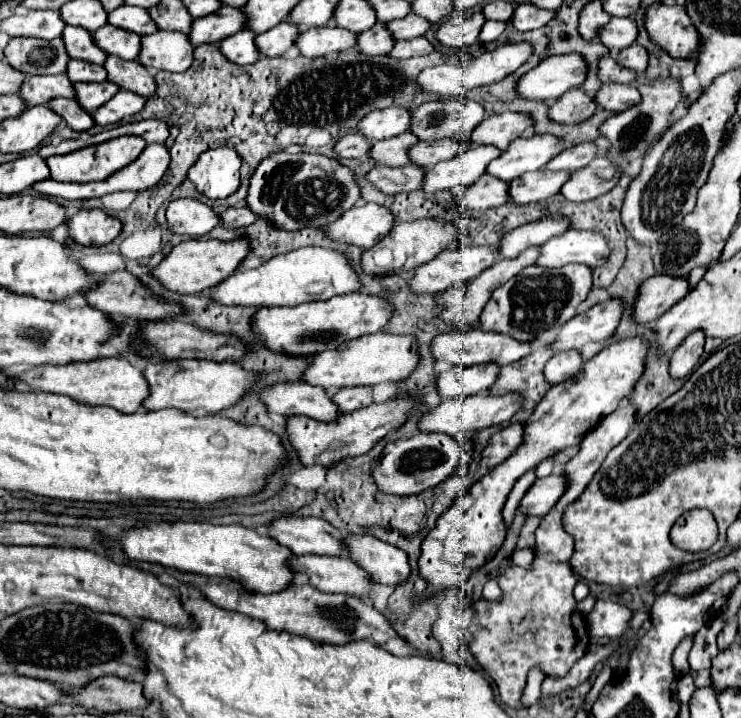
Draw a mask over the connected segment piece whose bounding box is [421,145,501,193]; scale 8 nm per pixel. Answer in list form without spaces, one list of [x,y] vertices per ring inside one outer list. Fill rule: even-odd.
[[[491,145],[471,147],[449,161],[441,161],[441,163],[425,169],[421,189],[425,193],[435,193],[435,191],[443,191],[443,189],[451,191],[455,187],[469,187],[473,183],[473,179],[479,179],[485,173],[485,167],[497,155],[501,155],[501,151]]]

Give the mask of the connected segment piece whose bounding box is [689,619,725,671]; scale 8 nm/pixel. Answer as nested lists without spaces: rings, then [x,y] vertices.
[[[717,619],[709,625],[705,625],[693,639],[693,649],[689,653],[689,667],[691,671],[701,671],[701,669],[709,669],[711,667],[711,659],[719,653],[715,637],[717,633],[725,627],[723,619]]]

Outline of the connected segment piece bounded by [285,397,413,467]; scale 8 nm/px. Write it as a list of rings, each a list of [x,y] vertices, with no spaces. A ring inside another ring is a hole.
[[[397,397],[397,399],[389,399],[385,403],[371,403],[369,407],[357,409],[353,413],[341,413],[339,419],[329,421],[329,423],[315,421],[315,419],[309,419],[305,415],[295,415],[295,417],[291,415],[291,417],[287,417],[285,429],[289,435],[291,447],[295,449],[301,465],[305,465],[305,467],[309,467],[309,465],[331,467],[331,465],[339,463],[341,459],[367,453],[389,431],[393,431],[401,423],[405,423],[407,413],[411,411],[409,407],[413,407],[411,399]]]

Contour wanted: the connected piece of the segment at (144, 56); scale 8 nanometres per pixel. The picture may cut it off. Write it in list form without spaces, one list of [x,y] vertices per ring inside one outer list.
[[[157,31],[141,37],[137,61],[147,69],[181,73],[193,63],[193,45],[189,37],[177,31]]]

